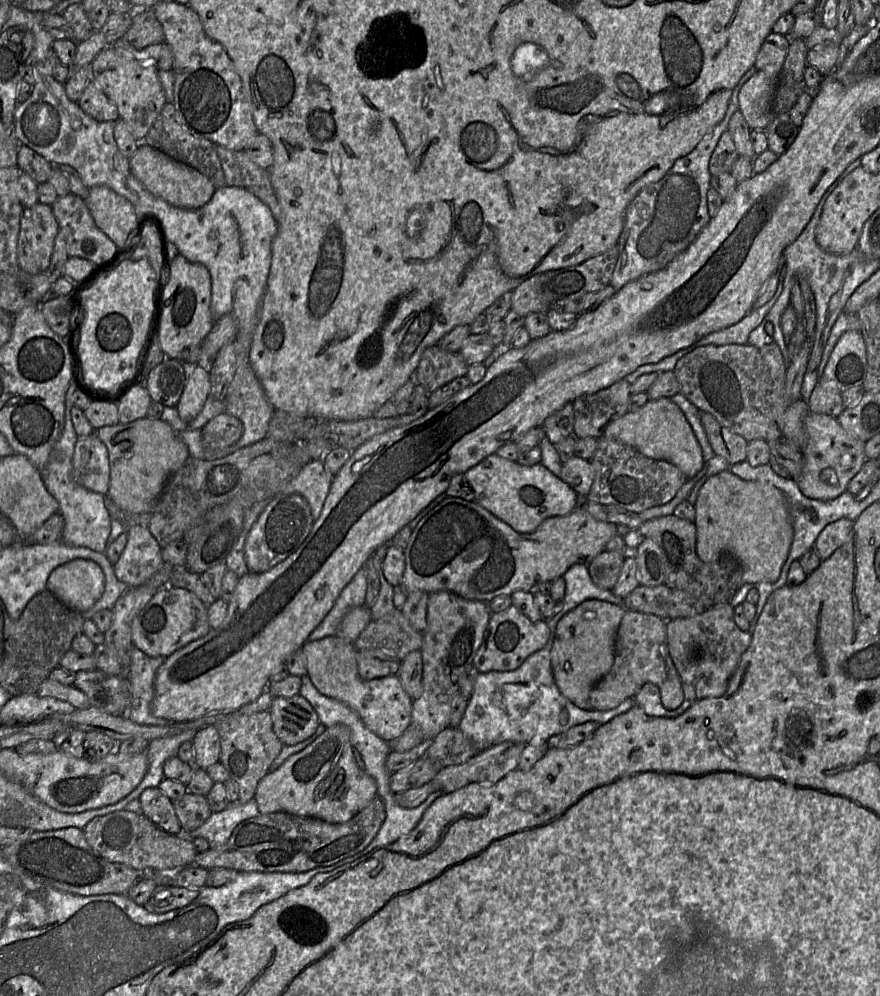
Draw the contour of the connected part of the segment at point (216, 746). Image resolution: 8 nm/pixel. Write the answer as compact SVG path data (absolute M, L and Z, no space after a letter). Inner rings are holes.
M208 725L199 730L193 740L193 765L206 770L220 761L220 737L215 725Z

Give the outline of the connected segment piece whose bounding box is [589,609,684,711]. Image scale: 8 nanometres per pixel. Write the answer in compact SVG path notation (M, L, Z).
M627 610L621 619L615 641L615 659L609 673L590 691L593 710L606 711L624 700L634 698L646 683L658 686L661 701L667 709L676 709L684 699L681 681L670 657L667 643L667 619L654 614Z

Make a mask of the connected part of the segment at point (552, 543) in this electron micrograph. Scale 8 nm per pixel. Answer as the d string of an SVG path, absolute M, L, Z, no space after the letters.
M446 497L427 513L412 530L404 549L405 570L400 588L405 593L423 591L428 594L448 591L467 600L490 602L500 595L515 591L533 592L541 582L552 582L576 563L588 563L617 534L617 525L595 519L582 507L564 516L545 519L531 533L519 533L498 519L476 501Z

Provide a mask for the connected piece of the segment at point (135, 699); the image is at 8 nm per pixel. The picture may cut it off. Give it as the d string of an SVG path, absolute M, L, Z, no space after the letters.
M138 647L130 650L131 666L127 680L132 688L132 701L128 717L135 723L151 726L165 726L170 721L153 714L154 680L158 668L167 657L151 657Z

